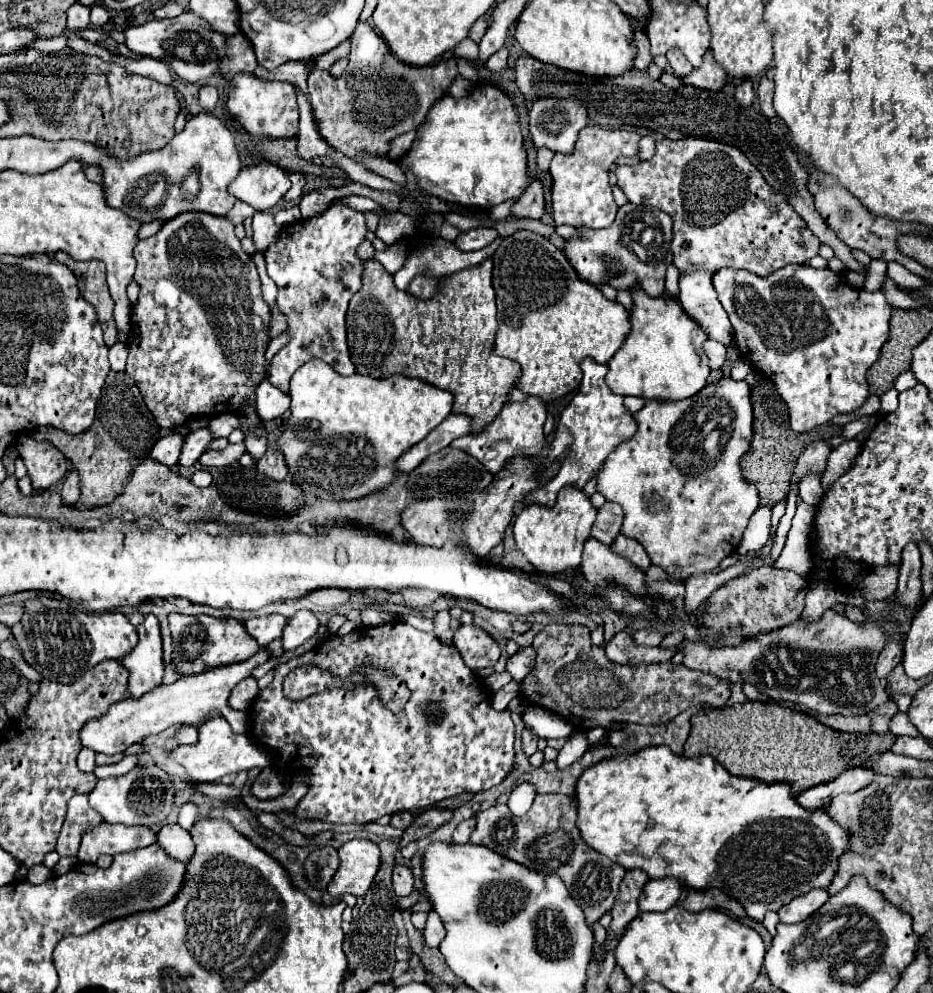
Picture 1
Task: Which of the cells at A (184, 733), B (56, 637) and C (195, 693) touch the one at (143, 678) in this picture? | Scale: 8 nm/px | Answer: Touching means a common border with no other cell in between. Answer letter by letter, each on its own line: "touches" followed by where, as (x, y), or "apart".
A: apart
B: touches (134, 646)
C: touches (145, 693)

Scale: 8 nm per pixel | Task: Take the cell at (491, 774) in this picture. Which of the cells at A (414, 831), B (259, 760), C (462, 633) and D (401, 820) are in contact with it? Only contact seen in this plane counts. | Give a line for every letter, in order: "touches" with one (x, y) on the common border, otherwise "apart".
A: touches (425, 809)
B: touches (261, 747)
C: touches (462, 658)
D: touches (403, 811)

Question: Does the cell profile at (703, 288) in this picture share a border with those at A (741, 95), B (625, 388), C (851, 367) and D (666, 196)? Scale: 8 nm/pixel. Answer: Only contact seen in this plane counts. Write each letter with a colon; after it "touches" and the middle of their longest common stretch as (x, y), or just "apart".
A: apart
B: touches (692, 318)
C: touches (722, 307)
D: touches (697, 268)

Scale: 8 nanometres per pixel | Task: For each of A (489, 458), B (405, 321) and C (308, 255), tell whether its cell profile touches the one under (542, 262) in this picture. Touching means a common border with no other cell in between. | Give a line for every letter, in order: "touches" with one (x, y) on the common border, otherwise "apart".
A: touches (537, 397)
B: touches (497, 327)
C: apart

